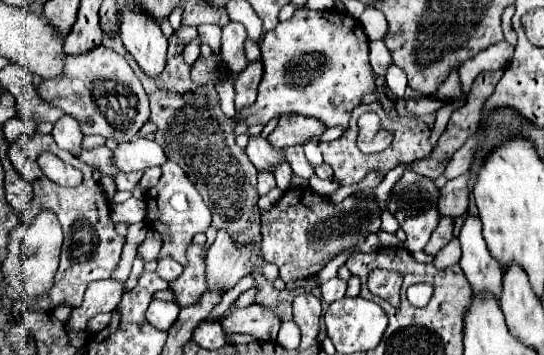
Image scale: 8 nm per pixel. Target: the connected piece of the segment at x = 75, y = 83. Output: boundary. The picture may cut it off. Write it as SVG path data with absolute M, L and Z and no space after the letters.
M96 46L84 54L66 54L62 76L44 78L38 84L38 94L50 104L62 108L66 114L74 116L82 134L104 136L106 140L116 140L118 144L132 140L150 118L148 96L142 82L124 56L104 46Z

